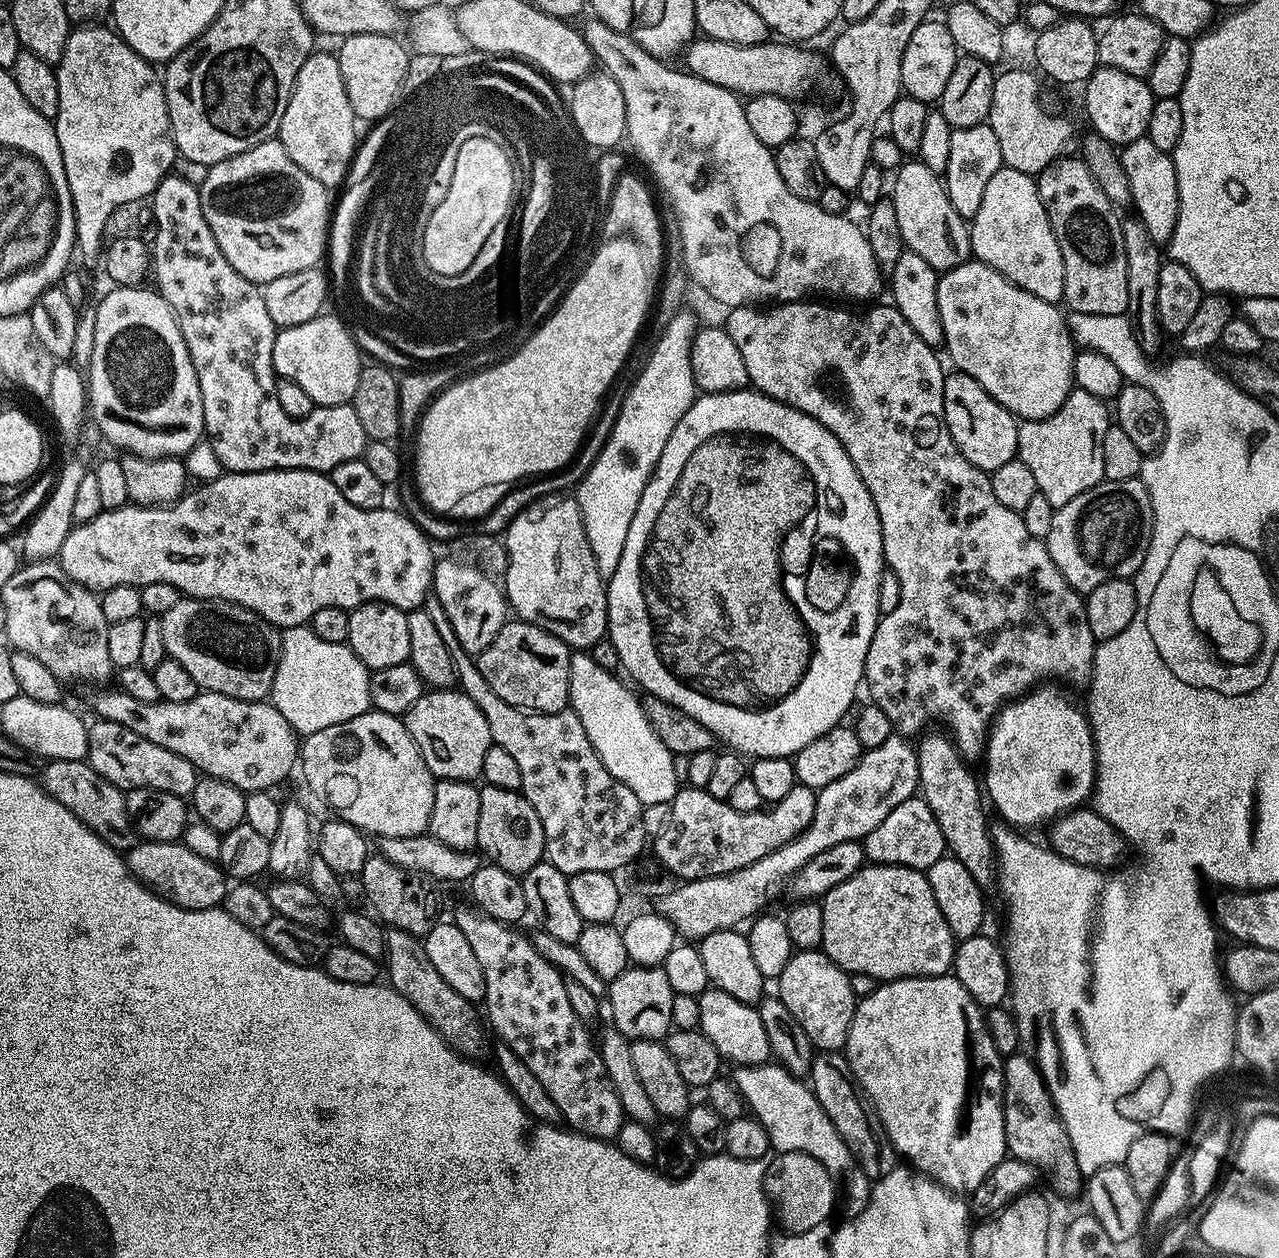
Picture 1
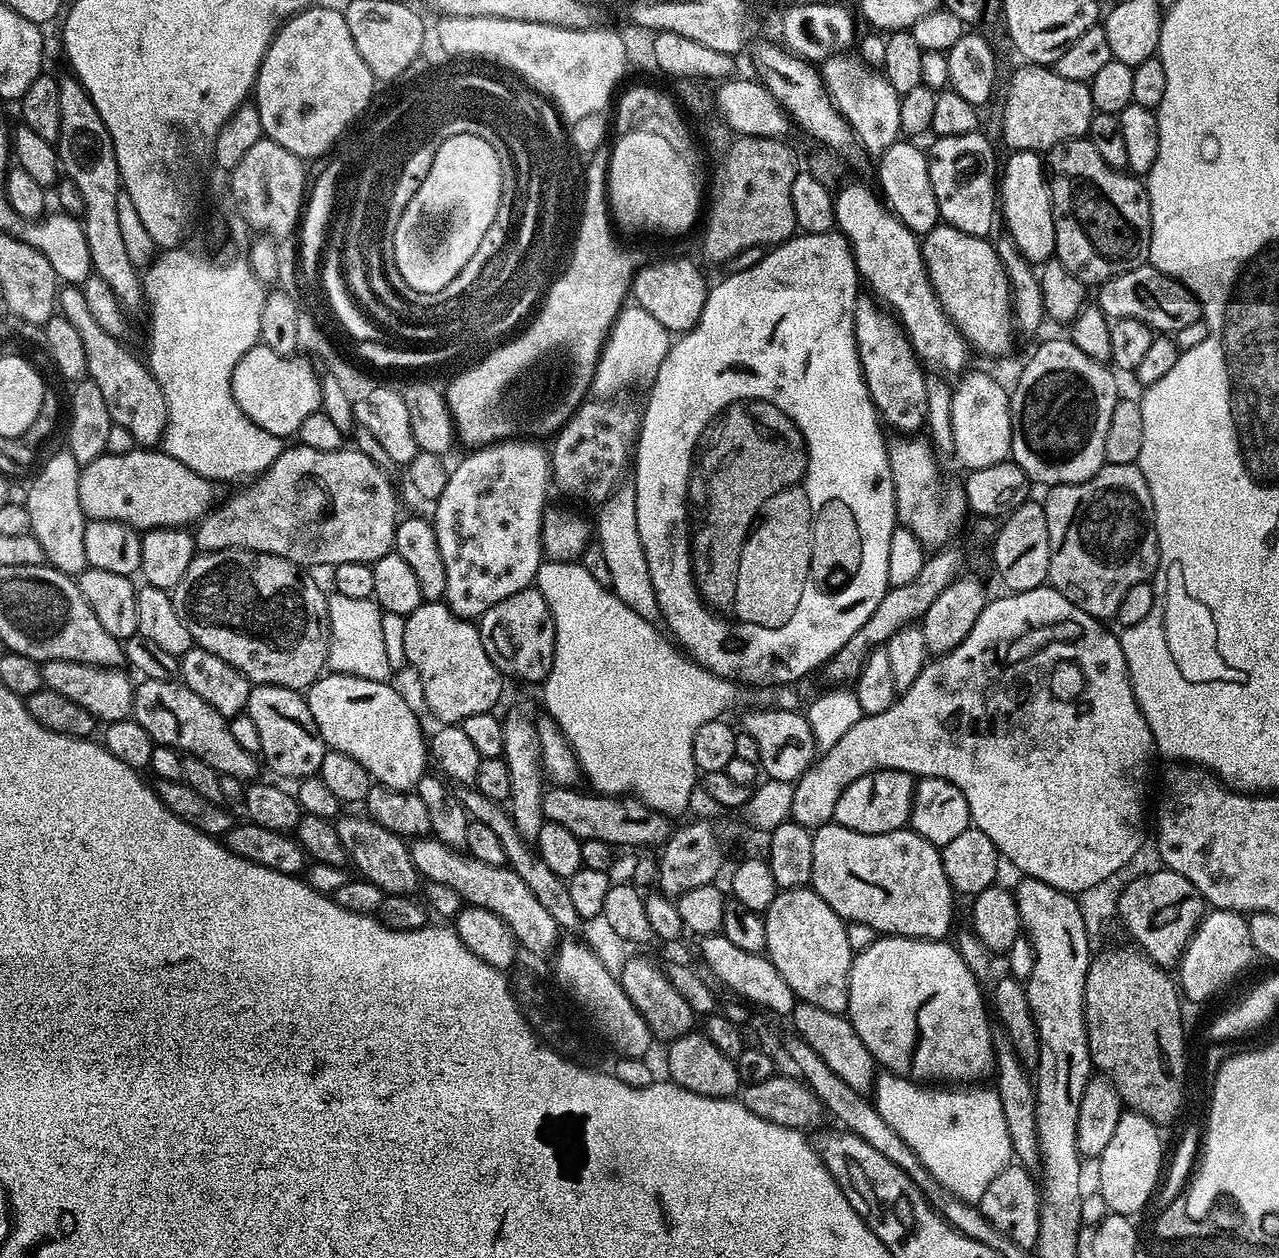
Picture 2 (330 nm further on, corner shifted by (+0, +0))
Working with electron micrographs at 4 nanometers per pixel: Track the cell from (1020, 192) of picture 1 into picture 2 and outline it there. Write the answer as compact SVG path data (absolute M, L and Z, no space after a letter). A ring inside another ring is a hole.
M1013 151L1011 155L998 180L998 208L1002 213L1002 224L1004 220L1008 227L1007 235L1021 256L1033 266L1043 266L1057 255L1056 223L1052 213L1054 197L1046 175L1046 164L1038 152Z

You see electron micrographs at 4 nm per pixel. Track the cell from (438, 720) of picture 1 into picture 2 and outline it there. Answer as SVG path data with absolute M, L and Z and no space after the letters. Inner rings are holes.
M424 602L407 617L406 624L408 626L405 625L402 630L405 634L405 658L421 678L426 709L430 714L432 712L434 719L440 720L436 722L444 726L460 726L474 716L481 716L482 713L495 709L495 704L504 692L505 681L489 658L481 633L476 633L473 623L456 617L447 603Z

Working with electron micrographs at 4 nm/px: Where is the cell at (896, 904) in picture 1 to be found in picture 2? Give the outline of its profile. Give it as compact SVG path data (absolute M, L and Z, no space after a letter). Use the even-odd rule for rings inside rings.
M833 822L815 833L812 849L811 885L816 895L824 897L841 920L853 920L856 924L873 928L876 934L902 936L906 940L943 941L947 937L944 935L952 928L952 883L946 878L941 849L926 842L926 838L911 830L893 832L884 837L867 837Z

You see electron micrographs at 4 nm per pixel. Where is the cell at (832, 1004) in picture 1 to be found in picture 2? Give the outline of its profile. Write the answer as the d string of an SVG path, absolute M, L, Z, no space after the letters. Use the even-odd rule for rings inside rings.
M804 888L781 891L767 913L764 928L768 944L766 952L775 975L790 986L797 1001L830 1012L847 1013L854 951L844 929L847 928L845 921L824 901L824 897Z

